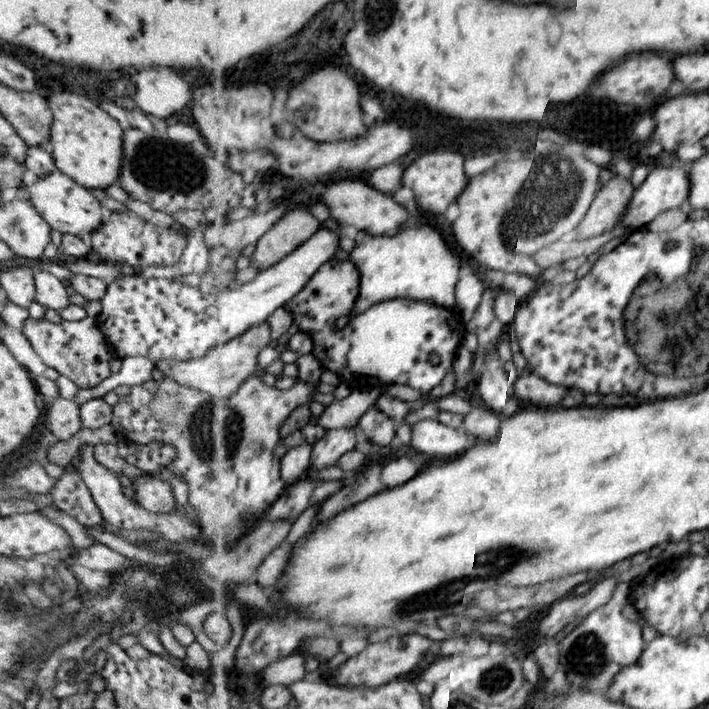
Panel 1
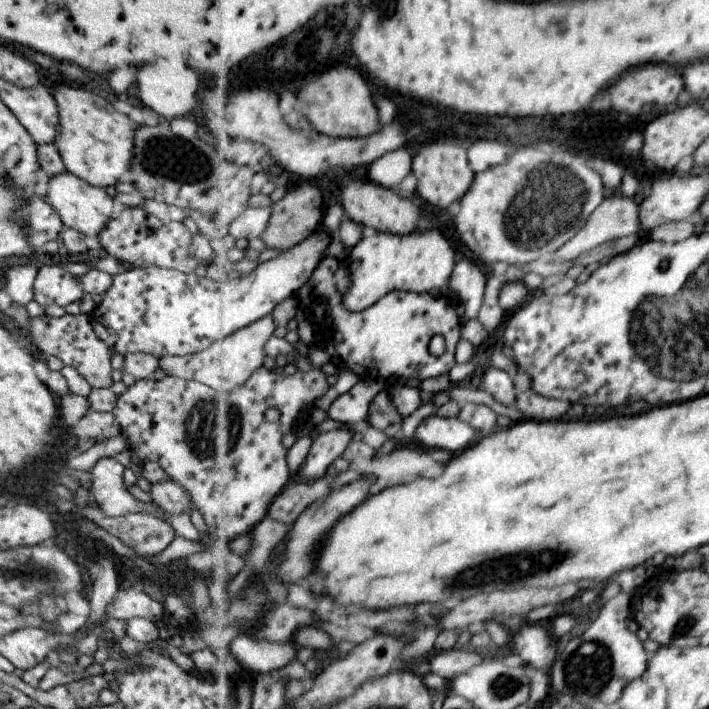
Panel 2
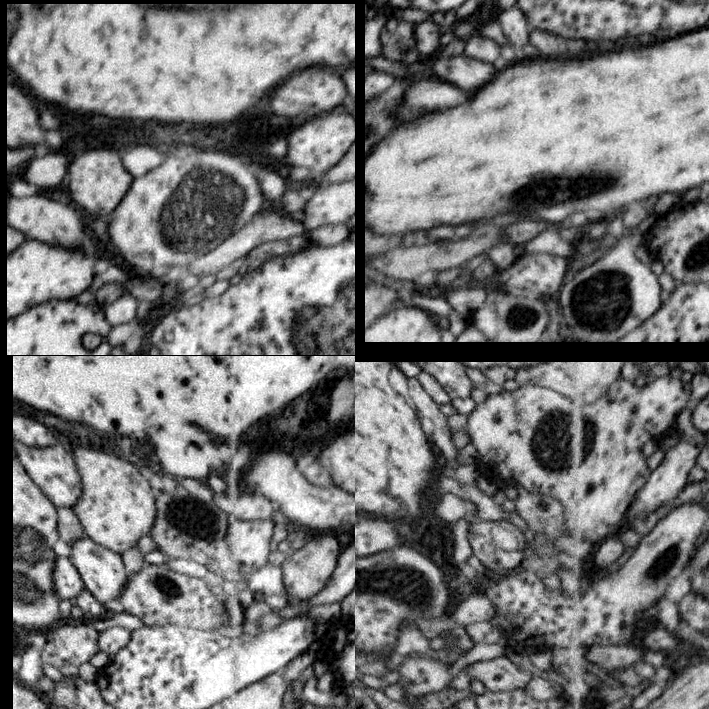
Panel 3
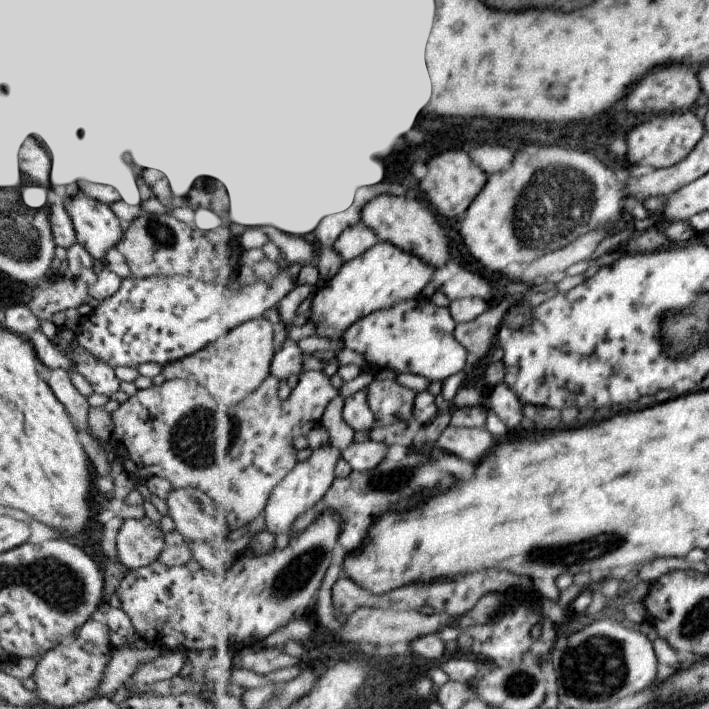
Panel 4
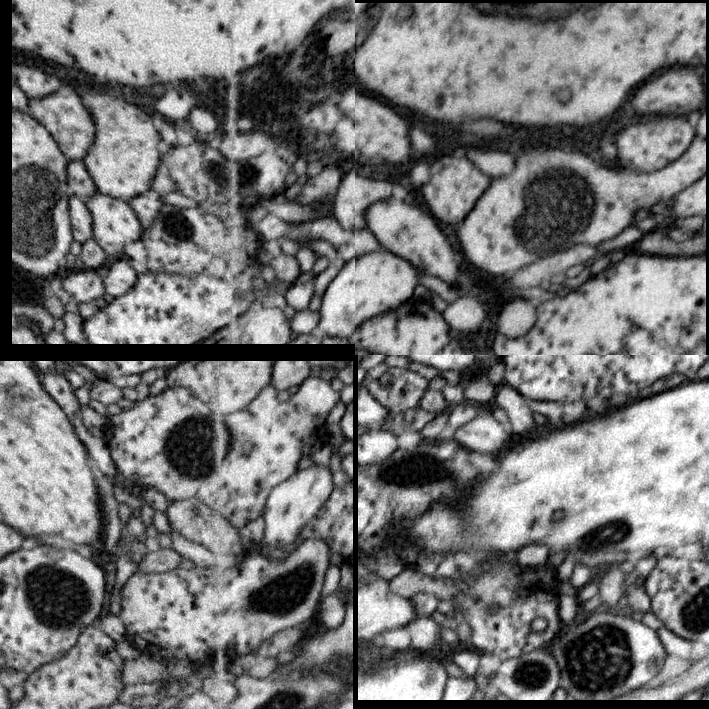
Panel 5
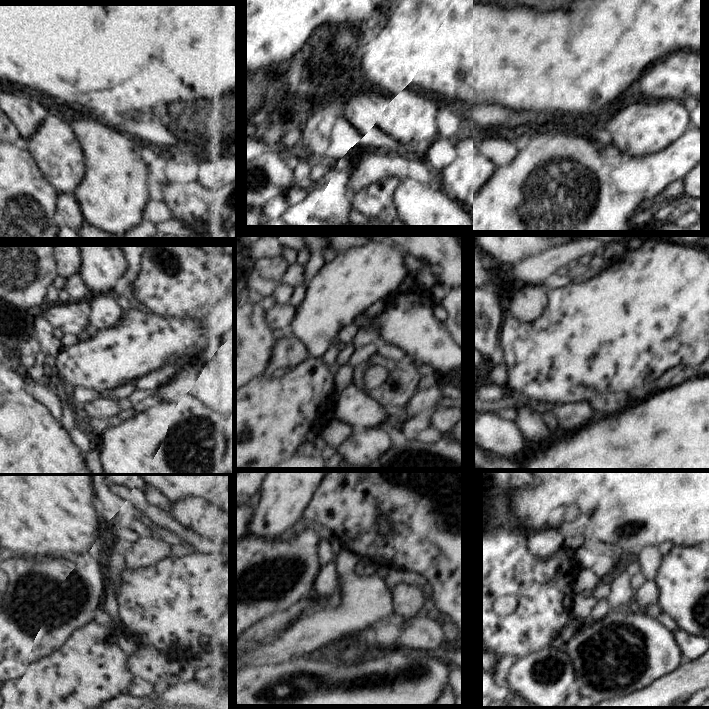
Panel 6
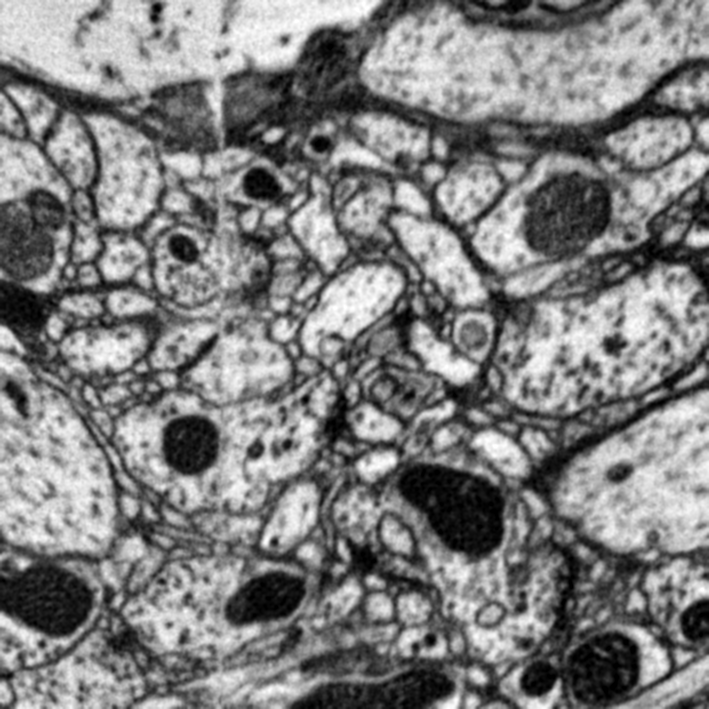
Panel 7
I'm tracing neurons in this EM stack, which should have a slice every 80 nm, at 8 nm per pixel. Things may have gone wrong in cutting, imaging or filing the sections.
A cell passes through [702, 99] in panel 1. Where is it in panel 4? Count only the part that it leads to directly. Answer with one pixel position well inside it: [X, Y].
[668, 140]

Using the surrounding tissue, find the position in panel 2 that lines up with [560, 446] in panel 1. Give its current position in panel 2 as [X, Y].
[558, 456]

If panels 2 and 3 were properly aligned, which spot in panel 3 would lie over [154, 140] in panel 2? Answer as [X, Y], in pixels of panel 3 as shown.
[167, 495]

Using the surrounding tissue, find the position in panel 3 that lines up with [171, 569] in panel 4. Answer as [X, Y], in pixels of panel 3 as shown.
[526, 576]

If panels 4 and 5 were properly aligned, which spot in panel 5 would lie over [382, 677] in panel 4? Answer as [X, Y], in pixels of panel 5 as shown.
[385, 668]

